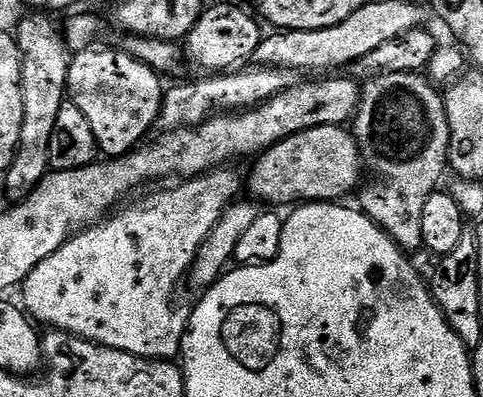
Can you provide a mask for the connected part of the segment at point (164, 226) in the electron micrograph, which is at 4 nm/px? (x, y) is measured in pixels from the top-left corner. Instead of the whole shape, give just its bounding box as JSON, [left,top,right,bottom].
[21,168,241,359]

